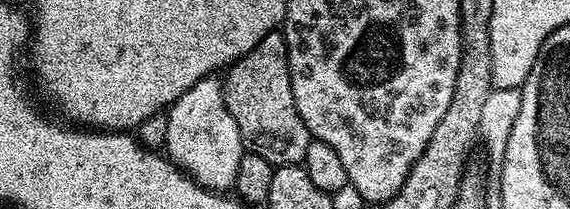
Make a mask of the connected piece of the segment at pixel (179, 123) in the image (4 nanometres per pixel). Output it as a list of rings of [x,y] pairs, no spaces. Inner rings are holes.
[[[210,76],[199,80],[199,84],[187,88],[187,92],[183,92],[183,96],[179,96],[168,107],[167,113],[169,119],[164,153],[200,186],[218,192],[232,191],[237,185],[239,160],[246,153],[246,148],[241,143],[241,133],[239,124],[235,124],[235,116],[227,112],[222,79]]]

